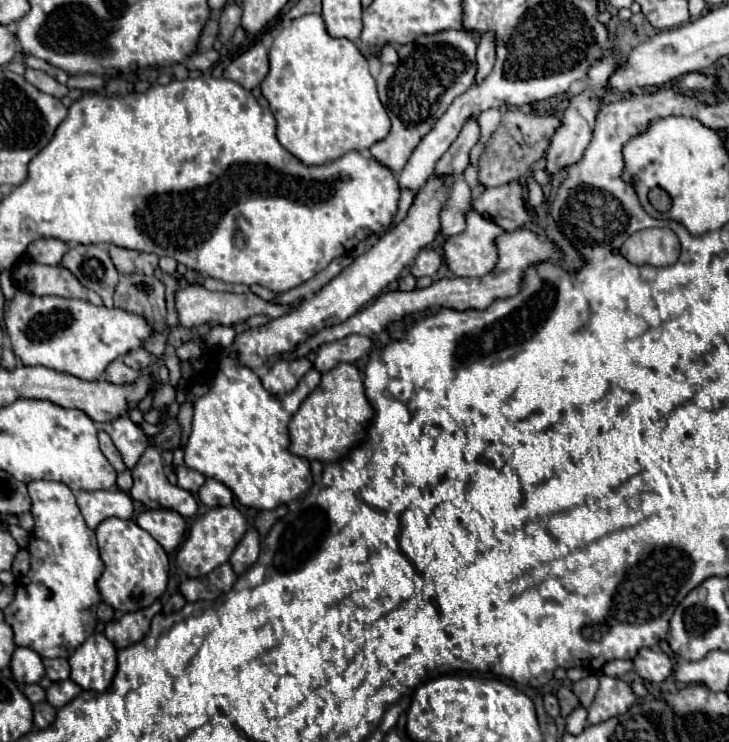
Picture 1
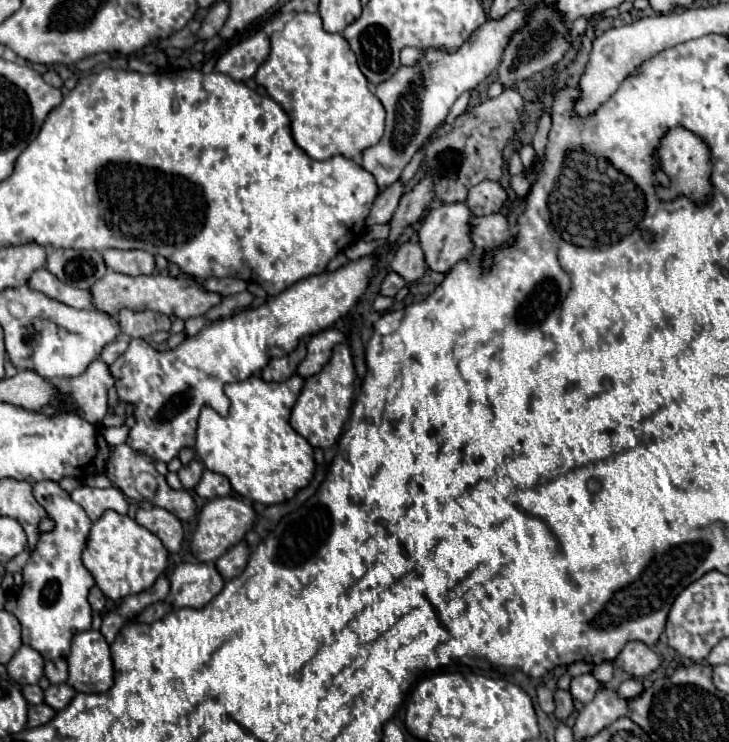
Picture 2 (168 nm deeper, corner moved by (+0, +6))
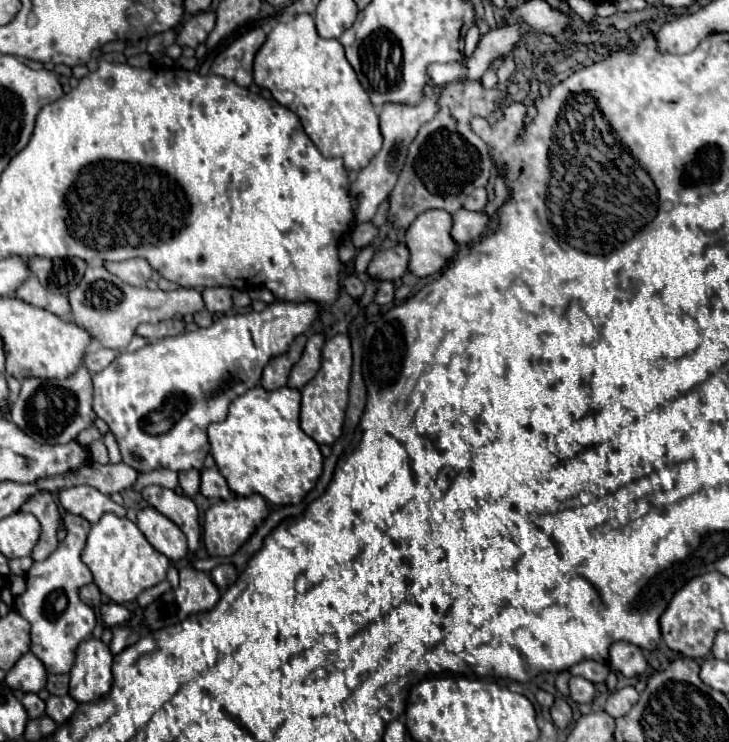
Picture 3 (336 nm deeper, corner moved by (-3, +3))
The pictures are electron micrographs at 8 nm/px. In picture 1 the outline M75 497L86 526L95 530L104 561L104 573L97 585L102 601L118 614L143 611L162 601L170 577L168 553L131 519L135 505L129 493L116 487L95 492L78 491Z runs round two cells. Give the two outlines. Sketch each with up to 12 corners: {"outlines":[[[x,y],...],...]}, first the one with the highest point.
{"outlines":[[[119,488],[78,491],[88,528],[115,517],[131,519],[134,500]],[[132,519],[95,528],[102,601],[118,614],[162,601],[168,553]]]}

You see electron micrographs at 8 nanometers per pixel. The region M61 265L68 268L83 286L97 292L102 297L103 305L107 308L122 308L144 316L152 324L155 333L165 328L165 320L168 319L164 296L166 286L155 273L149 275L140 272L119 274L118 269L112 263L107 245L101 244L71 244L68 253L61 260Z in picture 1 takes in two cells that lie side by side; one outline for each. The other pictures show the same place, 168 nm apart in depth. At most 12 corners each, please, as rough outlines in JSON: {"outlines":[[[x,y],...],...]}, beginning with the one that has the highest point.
{"outlines":[[[71,244],[61,260],[113,307],[121,274],[107,245]],[[155,273],[121,274],[113,307],[165,328],[166,286]]]}

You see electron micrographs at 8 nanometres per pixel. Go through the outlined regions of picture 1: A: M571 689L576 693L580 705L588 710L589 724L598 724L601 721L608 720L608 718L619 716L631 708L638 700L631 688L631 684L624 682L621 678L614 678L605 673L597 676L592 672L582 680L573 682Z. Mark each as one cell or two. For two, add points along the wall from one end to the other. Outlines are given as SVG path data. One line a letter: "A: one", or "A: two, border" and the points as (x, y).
A: two, border (598, 676), (598, 688), (587, 709)

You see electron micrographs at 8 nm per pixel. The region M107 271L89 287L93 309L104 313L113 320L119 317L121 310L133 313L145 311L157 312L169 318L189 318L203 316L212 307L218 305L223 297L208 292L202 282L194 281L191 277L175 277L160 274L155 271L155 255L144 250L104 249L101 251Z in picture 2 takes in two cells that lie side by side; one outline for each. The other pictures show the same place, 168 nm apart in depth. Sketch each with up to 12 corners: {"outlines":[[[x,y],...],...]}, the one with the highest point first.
{"outlines":[[[104,249],[107,269],[127,276],[153,275],[155,255]],[[107,269],[89,287],[93,309],[203,316],[223,297],[191,277]]]}

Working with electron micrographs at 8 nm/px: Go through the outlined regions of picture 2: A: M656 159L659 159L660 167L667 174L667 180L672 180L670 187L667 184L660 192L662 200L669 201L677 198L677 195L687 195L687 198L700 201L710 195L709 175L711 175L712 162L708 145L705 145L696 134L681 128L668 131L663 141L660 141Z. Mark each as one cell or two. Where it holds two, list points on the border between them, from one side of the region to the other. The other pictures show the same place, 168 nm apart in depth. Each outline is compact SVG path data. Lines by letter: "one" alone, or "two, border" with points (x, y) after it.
A: one

